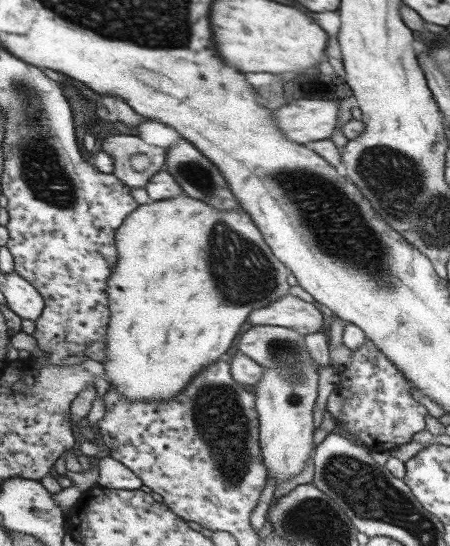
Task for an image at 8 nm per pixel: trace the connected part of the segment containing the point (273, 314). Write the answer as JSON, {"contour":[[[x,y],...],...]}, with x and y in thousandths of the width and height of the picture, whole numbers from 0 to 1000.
{"contour":[[[636,538],[598,560],[562,568],[553,577],[560,597],[627,597],[649,601],[669,612],[691,612],[713,604],[718,575],[700,557],[673,551],[669,546]]]}

